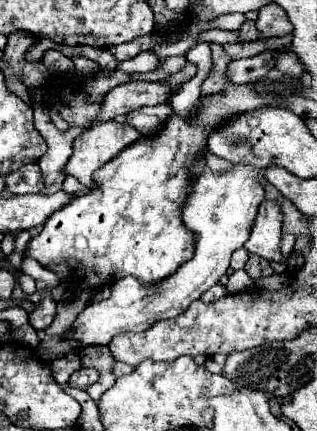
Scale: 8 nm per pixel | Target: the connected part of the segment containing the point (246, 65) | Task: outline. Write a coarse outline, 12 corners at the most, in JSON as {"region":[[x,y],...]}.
{"region":[[272,56],[232,60],[226,68],[230,84],[250,84],[266,76]]}

